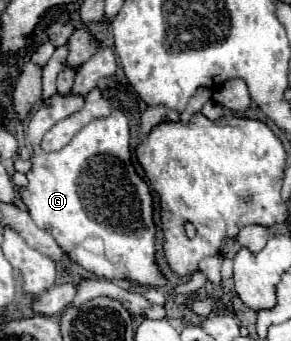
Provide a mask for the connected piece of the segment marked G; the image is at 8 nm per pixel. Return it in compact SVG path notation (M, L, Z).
M60 96L42 102L40 110L32 116L28 128L38 128L38 134L28 134L28 142L32 144L32 170L28 176L28 186L20 188L20 198L26 204L32 220L38 228L50 232L58 246L82 268L106 280L130 280L146 286L162 286L166 284L164 276L160 276L158 266L154 264L154 222L152 222L152 196L148 184L136 174L130 156L130 126L126 116L120 110L112 110L106 118L96 118L86 124L68 146L58 152L44 152L40 148L42 136L50 130L50 126L58 124L62 118L82 110L84 96Z

